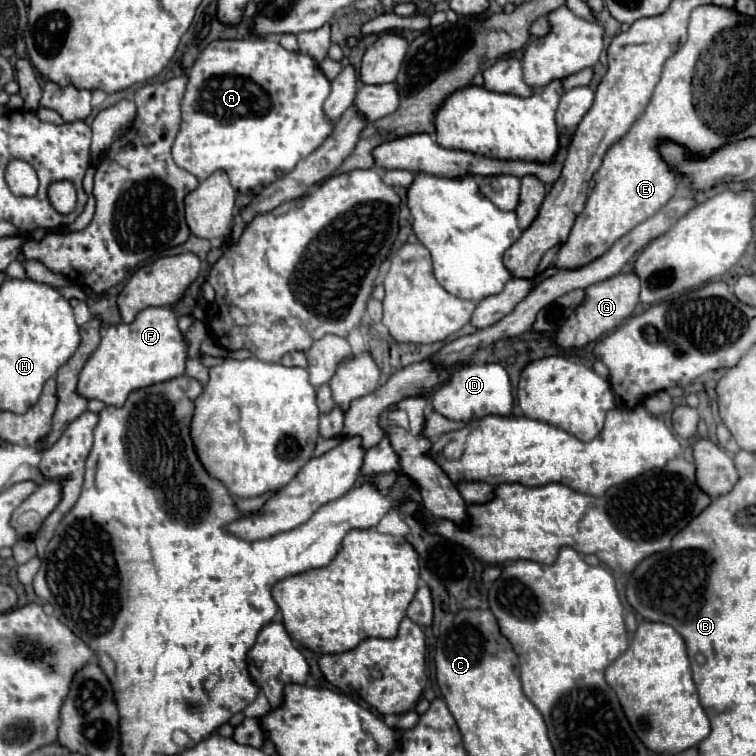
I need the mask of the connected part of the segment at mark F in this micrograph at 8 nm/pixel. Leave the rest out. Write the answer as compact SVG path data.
M149 307L149 309L143 309L135 317L133 323L119 323L119 325L113 325L103 331L99 347L95 349L95 353L91 355L91 359L85 363L83 371L79 373L77 391L85 399L99 399L105 405L121 407L131 391L183 375L185 359L187 359L187 343L183 341L181 333L177 329L175 311L171 307Z

